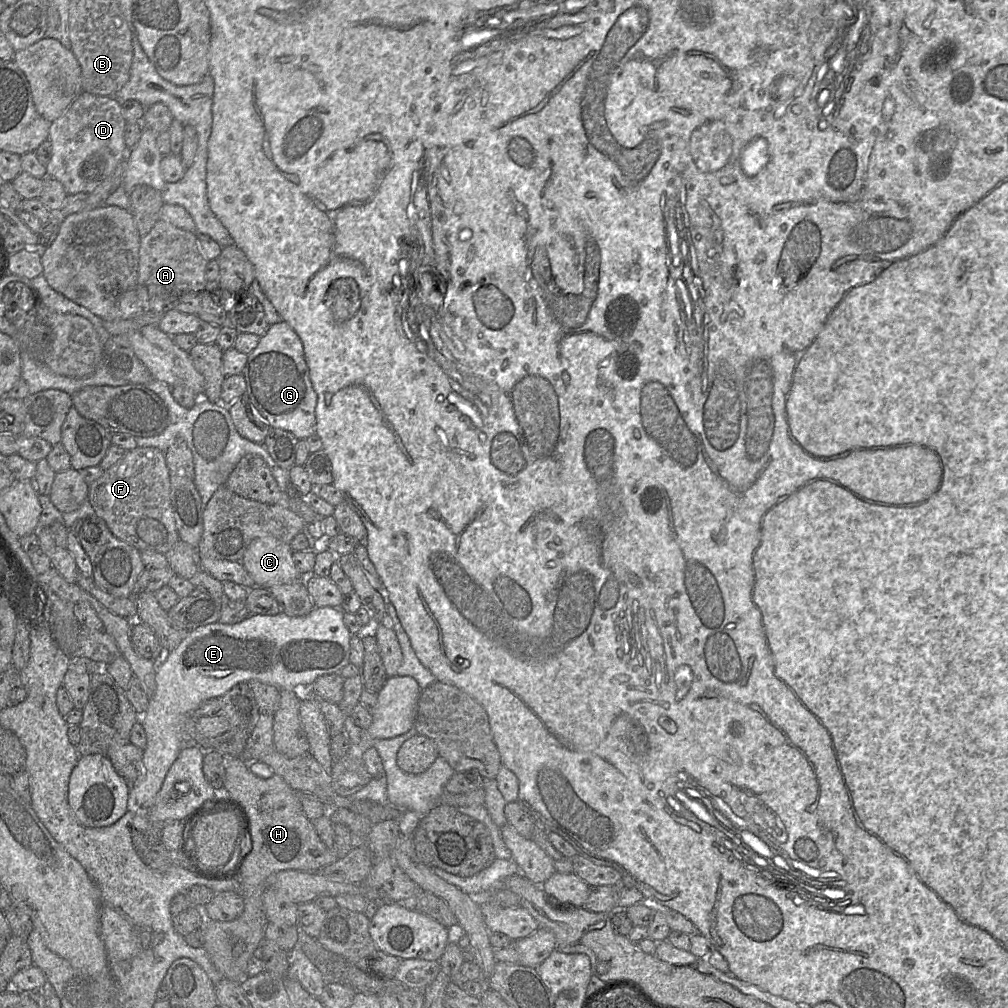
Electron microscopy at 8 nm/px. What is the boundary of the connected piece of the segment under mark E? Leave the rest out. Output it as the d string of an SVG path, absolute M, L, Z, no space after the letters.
M315 607L308 615L301 617L289 616L284 612L276 615L251 614L236 624L218 621L189 632L162 663L157 663L156 689L140 717L147 743L143 749L143 773L130 784L132 804L143 811L154 805L165 776L182 749L184 722L189 715L194 715L204 700L221 697L234 685L250 680L270 684L281 690L302 691L322 675L339 673L350 663L351 633L343 622L343 616L344 612L340 608Z

